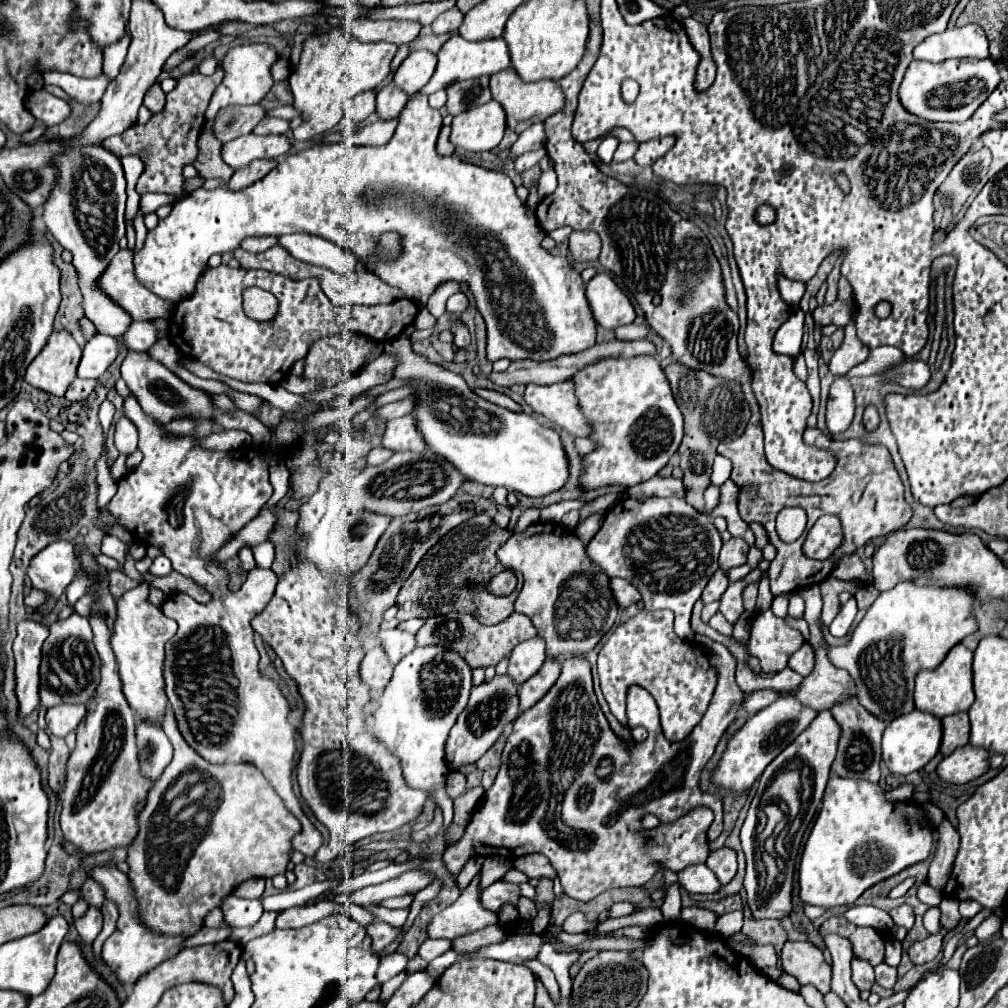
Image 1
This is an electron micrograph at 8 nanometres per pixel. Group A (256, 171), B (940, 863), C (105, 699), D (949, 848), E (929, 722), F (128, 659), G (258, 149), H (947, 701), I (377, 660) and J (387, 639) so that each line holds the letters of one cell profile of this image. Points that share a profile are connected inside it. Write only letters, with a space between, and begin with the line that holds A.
A
B D
C
E
F
G
H
I
J

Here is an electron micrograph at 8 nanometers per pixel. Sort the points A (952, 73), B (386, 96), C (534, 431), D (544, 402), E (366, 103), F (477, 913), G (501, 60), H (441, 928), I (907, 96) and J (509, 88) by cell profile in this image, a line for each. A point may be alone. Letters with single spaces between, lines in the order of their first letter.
A I
B
C
D
E
F H
G
J

